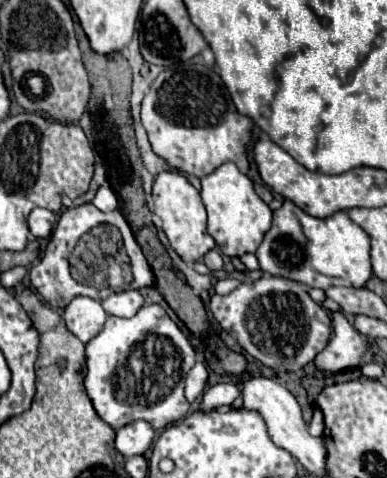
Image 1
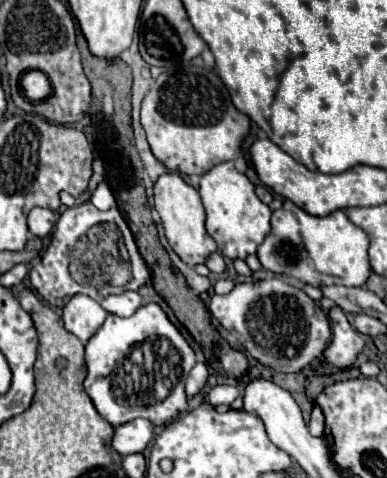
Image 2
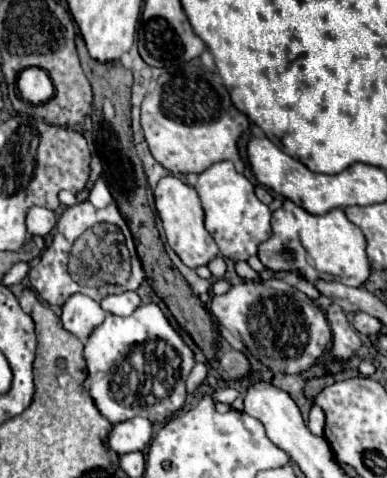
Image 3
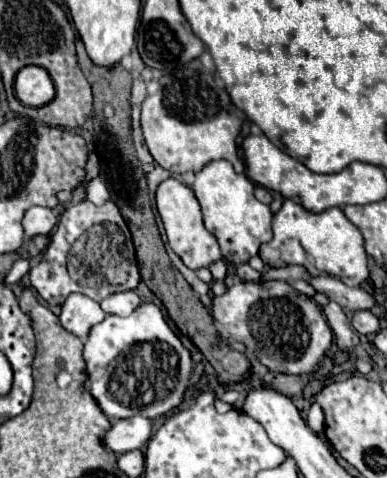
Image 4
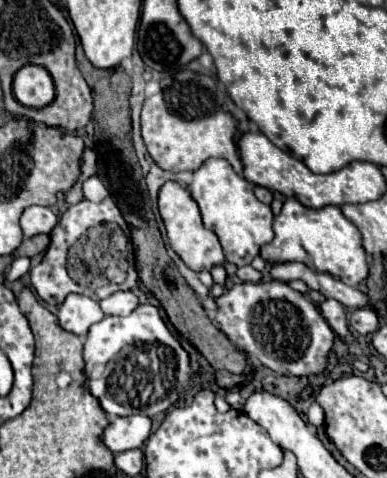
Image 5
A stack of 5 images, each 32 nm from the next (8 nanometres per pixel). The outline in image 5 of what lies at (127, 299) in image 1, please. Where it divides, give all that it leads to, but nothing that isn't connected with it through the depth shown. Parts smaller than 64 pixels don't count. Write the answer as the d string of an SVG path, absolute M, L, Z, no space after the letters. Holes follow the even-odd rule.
M114 292L112 296L100 300L100 306L104 314L114 314L114 316L128 316L136 306L138 306L138 296L134 292Z

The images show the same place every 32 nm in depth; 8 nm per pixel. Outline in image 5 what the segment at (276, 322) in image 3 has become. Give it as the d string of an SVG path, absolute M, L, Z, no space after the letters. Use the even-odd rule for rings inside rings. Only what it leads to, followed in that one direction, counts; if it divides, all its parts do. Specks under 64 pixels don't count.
M240 282L234 284L228 292L224 292L220 298L216 298L218 310L216 310L216 322L222 326L224 334L238 346L244 348L244 352L256 356L264 366L274 370L276 374L284 376L312 376L320 374L326 368L328 354L334 344L334 332L328 326L326 318L320 314L320 308L308 300L304 294L292 290L286 282Z

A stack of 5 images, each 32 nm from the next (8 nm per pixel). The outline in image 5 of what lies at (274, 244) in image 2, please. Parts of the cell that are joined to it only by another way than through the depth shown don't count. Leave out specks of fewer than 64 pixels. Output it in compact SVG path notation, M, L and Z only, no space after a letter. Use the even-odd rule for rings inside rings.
M288 198L280 214L274 216L274 240L260 248L260 256L272 264L284 264L294 260L312 264L316 272L326 272L348 286L358 286L362 280L368 278L362 236L338 206L312 210L302 206L298 200Z

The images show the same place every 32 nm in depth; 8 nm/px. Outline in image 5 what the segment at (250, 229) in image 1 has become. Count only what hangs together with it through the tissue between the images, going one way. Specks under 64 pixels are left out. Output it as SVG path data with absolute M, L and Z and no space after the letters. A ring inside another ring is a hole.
M206 160L202 168L194 172L194 182L188 186L192 198L198 202L204 226L212 230L224 250L228 262L236 266L246 266L258 256L260 248L274 238L272 232L272 210L254 196L254 184L244 176L236 174L228 160Z

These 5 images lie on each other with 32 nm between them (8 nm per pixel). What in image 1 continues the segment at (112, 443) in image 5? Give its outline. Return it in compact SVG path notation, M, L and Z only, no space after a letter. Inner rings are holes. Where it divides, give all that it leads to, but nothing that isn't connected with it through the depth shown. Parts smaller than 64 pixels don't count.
M136 420L116 430L116 450L122 456L142 456L154 442L154 430L148 422Z

